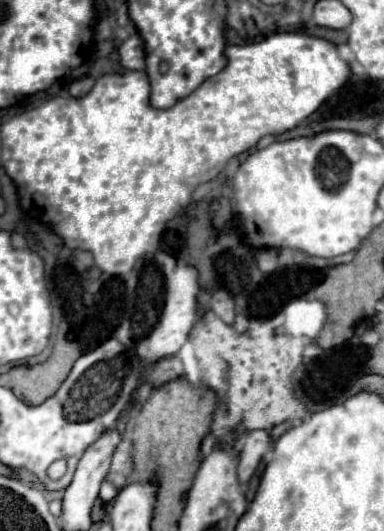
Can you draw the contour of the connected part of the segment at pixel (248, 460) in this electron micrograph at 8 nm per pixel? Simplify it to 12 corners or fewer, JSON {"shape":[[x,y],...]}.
{"shape":[[251,430],[239,440],[237,474],[253,476],[273,440],[267,430]]}

